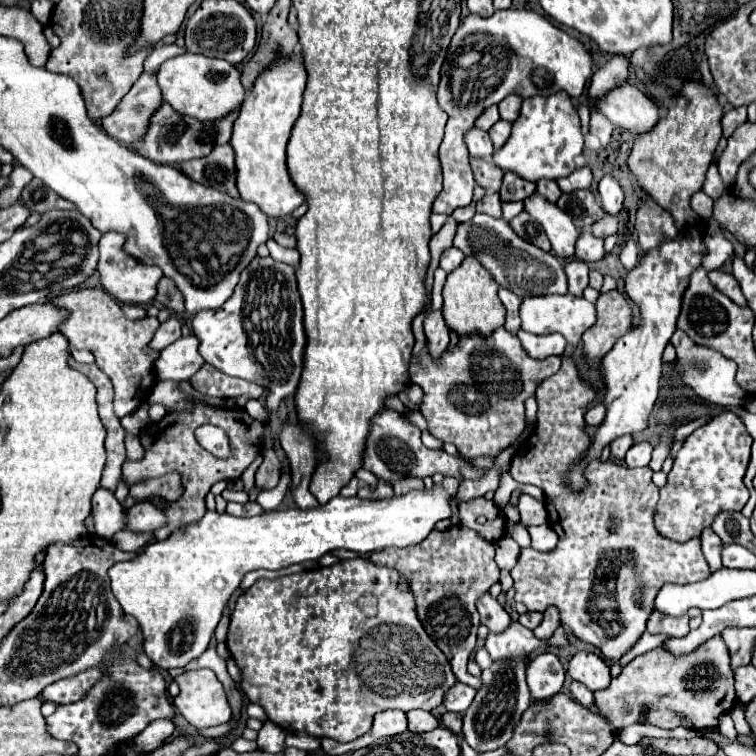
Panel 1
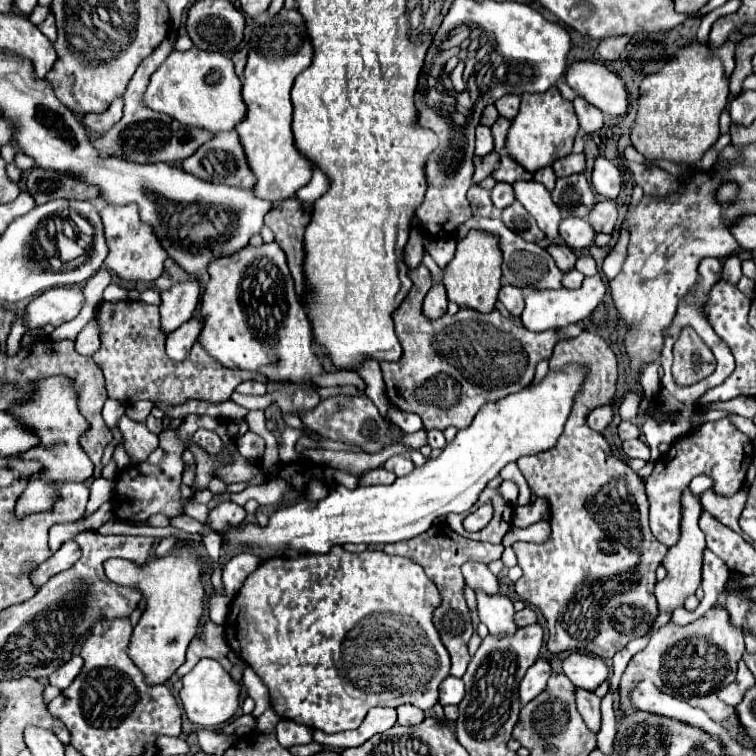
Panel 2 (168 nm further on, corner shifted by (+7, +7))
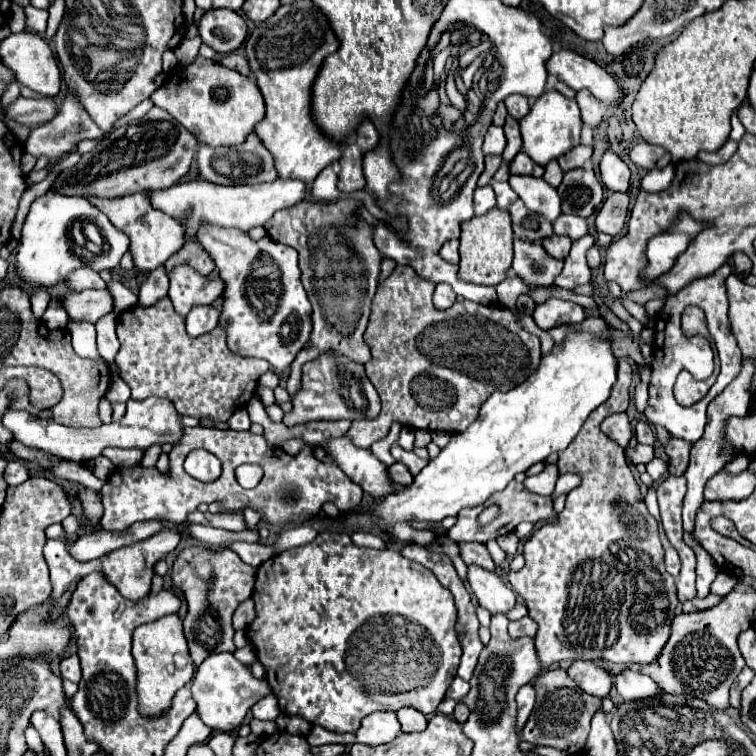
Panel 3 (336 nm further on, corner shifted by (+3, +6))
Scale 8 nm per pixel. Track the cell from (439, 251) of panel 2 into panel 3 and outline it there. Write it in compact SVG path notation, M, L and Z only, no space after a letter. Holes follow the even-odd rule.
M452 239L452 241L446 241L442 247L440 247L440 257L444 259L444 261L448 261L448 263L458 263L458 241L456 239Z

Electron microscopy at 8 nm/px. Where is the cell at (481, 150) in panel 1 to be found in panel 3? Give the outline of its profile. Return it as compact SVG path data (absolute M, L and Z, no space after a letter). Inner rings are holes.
M492 125L486 133L486 139L484 139L484 147L482 147L484 155L502 155L504 145L506 145L506 137L504 137L502 127Z

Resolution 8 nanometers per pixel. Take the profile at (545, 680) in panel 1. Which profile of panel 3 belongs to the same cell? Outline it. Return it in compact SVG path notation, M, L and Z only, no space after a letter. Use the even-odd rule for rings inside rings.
M528 683L516 695L516 703L518 703L518 731L526 723L532 707L534 707L534 701L536 701L536 689L534 689L534 685Z

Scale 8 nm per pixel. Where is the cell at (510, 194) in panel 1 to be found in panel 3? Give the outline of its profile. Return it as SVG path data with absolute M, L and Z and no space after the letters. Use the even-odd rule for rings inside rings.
M522 151L508 163L510 175L534 175L534 167L536 167L536 163Z

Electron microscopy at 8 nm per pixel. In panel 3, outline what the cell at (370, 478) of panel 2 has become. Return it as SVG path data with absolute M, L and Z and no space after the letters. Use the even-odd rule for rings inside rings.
M402 463L390 465L390 467L388 467L388 475L390 475L390 479L392 479L394 485L402 485L402 487L404 487L406 483L410 483L410 479L412 479L410 471L408 471Z

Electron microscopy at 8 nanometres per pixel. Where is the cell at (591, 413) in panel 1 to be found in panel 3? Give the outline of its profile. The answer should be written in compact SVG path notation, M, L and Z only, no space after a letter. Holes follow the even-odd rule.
M614 413L614 415L606 417L600 427L610 439L614 439L622 447L626 447L630 437L632 437L632 427L630 427L630 421L628 421L626 413Z

